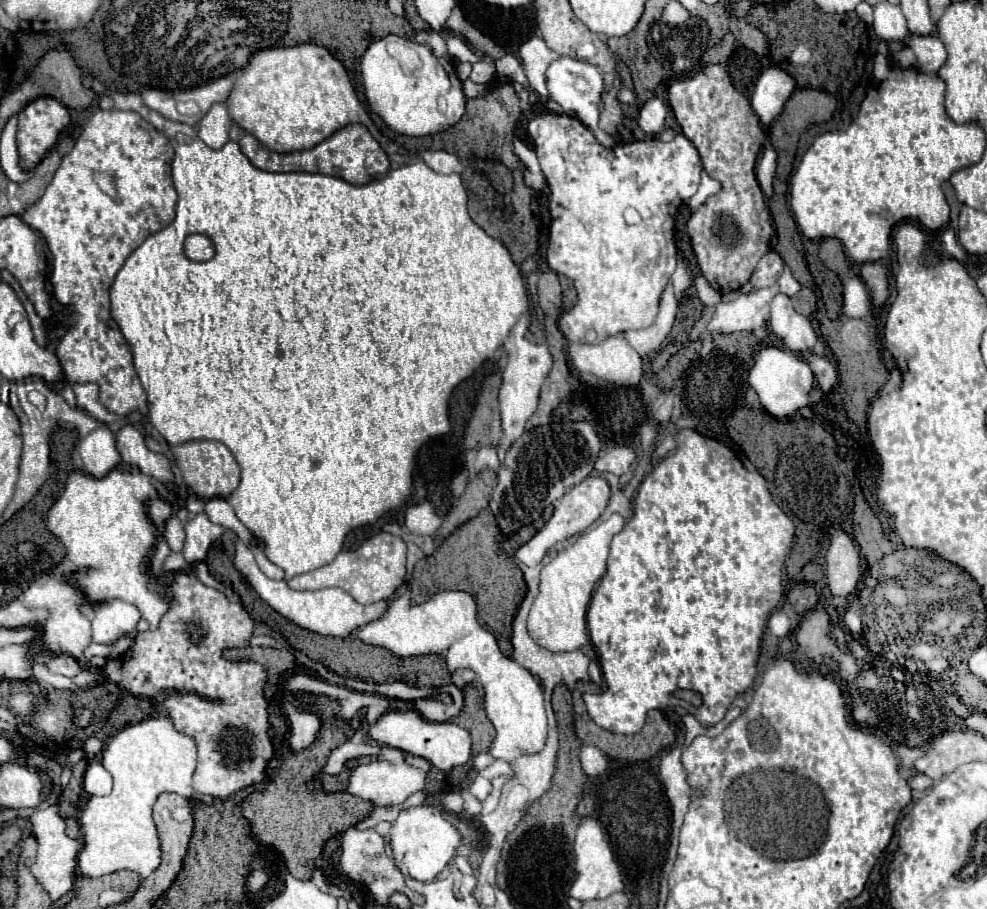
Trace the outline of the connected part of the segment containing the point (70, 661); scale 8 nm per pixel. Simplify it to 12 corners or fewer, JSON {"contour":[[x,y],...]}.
{"contour":[[54,656],[44,662],[52,674],[76,676],[78,662],[70,656]]}

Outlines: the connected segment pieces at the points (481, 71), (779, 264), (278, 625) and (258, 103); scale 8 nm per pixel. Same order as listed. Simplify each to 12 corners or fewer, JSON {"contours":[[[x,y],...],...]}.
{"contours":[[[488,58],[474,64],[470,78],[474,82],[490,82],[494,62]],[[774,250],[766,252],[754,270],[754,288],[772,286],[784,268]],[[234,580],[256,622],[338,676],[412,686],[450,684],[440,654],[400,658],[358,638],[332,638],[280,616]],[[316,44],[266,48],[226,106],[274,152],[372,128]]]}

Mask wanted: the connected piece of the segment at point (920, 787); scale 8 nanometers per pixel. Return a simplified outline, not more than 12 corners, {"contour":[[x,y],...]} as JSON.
{"contour":[[916,774],[908,780],[908,784],[924,792],[934,782],[926,774]]}

